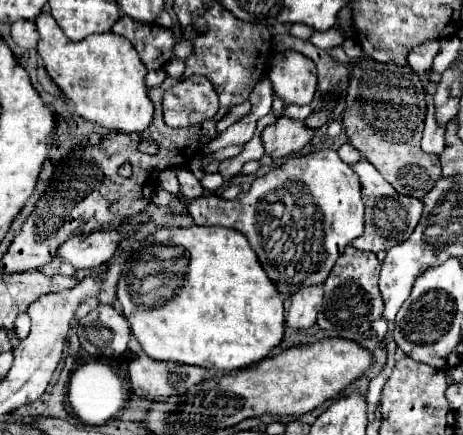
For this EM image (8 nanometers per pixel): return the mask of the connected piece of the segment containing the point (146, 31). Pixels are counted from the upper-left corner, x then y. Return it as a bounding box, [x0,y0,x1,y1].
[112,16,176,70]

